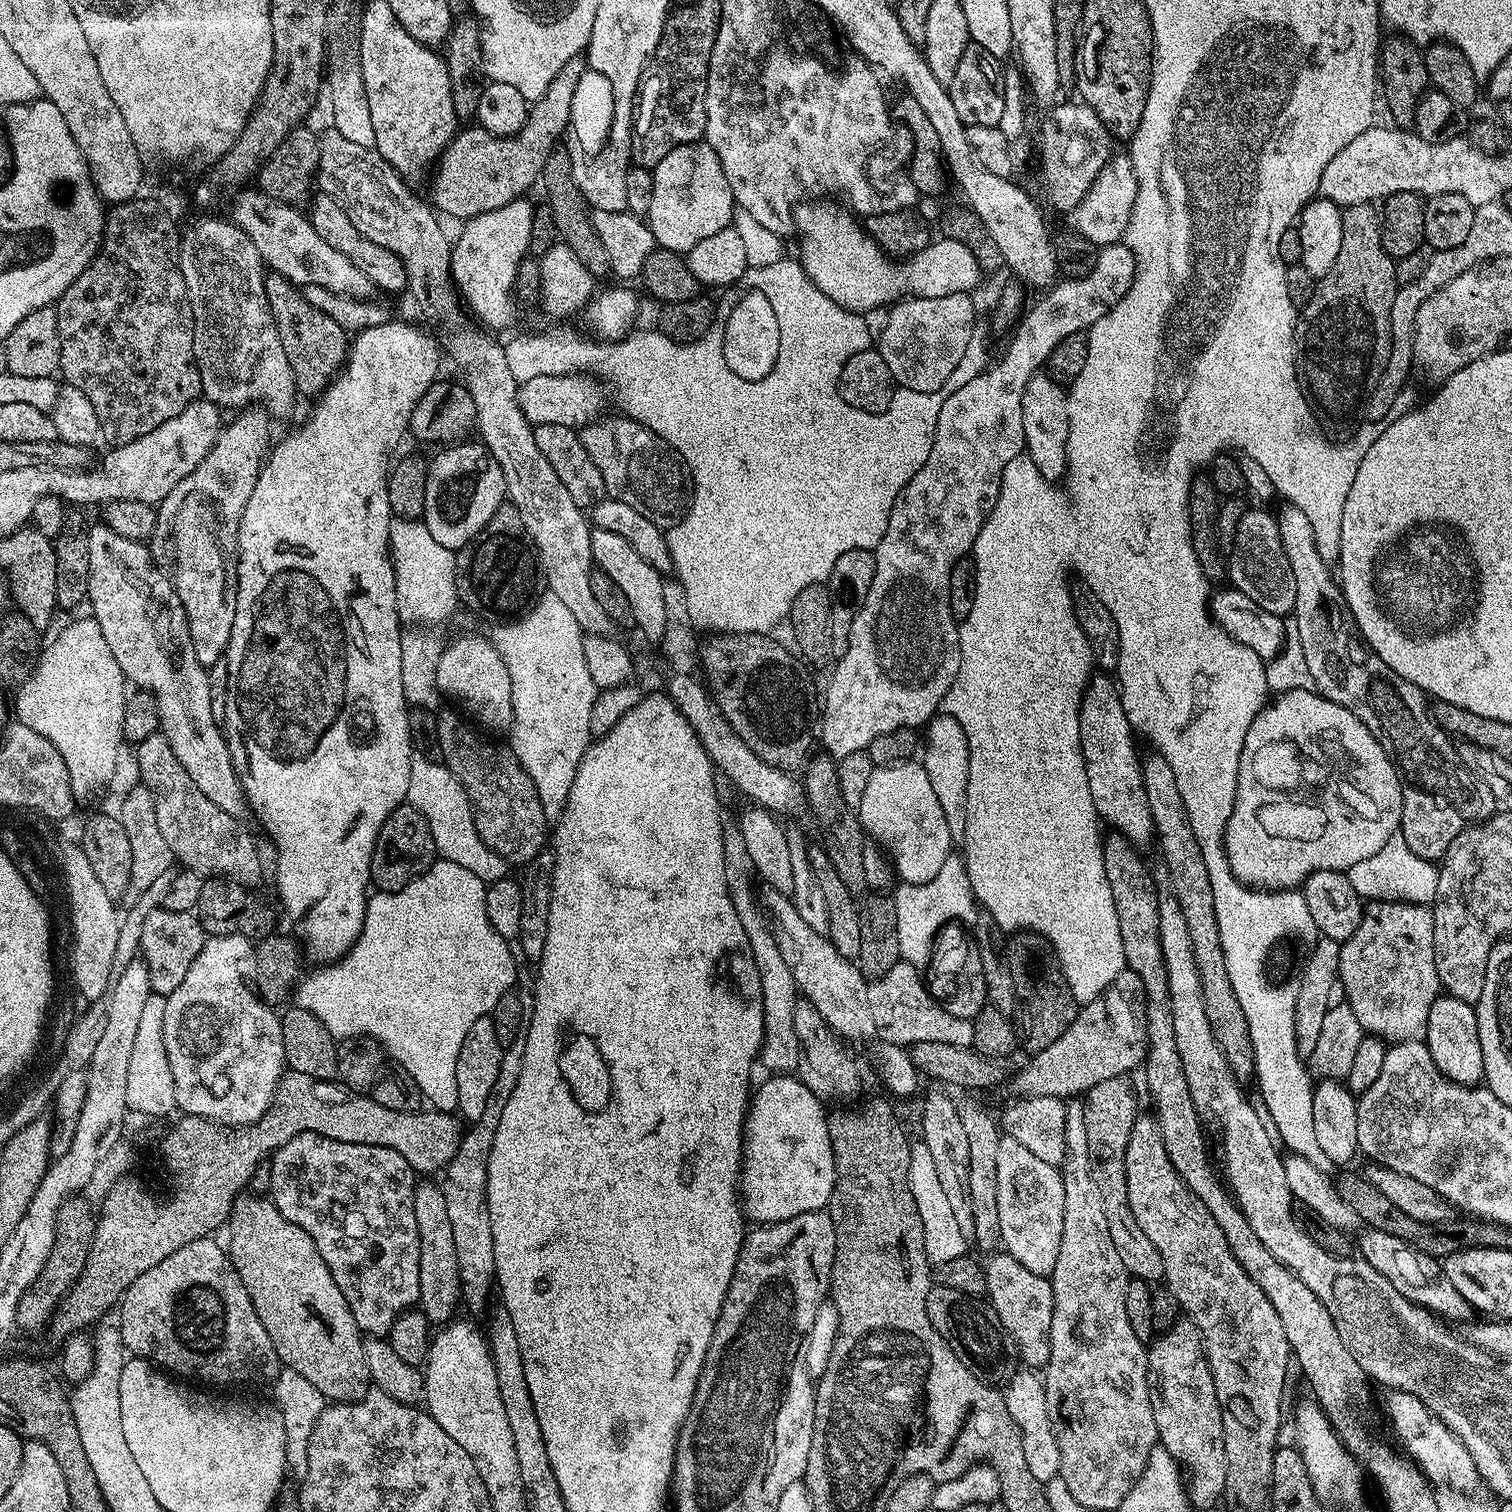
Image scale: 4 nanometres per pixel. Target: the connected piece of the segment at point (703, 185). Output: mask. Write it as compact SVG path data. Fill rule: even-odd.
M707 142L683 144L670 150L670 154L666 154L666 158L651 169L651 174L654 178L654 195L646 219L659 247L686 254L698 246L698 242L714 234L717 228L727 228L733 223L736 200L732 197L730 182L724 180L722 162L718 162L718 154L714 154Z

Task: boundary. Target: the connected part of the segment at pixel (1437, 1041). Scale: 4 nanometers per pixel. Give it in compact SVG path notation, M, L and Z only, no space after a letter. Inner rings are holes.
M1447 994L1437 996L1434 1006L1430 1006L1430 1018L1426 1018L1426 1034L1423 1041L1428 1045L1434 1066L1455 1084L1476 1086L1484 1079L1482 1062L1482 1042L1478 1038L1478 1018L1473 1005L1462 1002Z

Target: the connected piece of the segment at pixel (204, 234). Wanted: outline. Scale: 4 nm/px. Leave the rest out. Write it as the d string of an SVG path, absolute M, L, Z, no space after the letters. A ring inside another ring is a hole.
M231 219L196 220L180 234L180 269L194 314L194 358L200 371L201 393L224 410L260 405L273 417L290 415L298 401L296 379L268 305L264 285L266 265L258 246Z

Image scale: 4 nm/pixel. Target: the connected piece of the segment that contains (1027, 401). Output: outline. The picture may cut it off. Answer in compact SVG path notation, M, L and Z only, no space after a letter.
M1047 371L1035 372L1022 390L1022 426L1026 455L1047 480L1060 482L1068 470L1068 392Z

